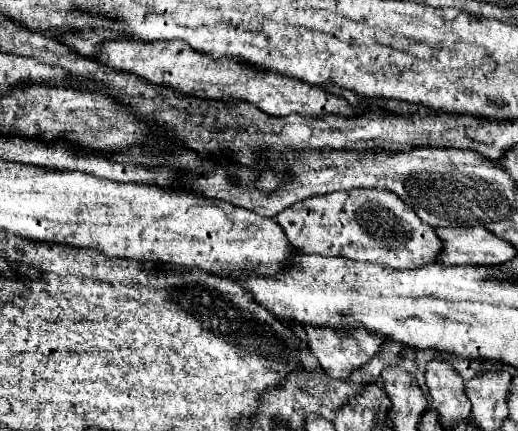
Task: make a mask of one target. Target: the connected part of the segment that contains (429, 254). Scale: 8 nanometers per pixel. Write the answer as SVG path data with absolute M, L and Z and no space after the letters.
M347 190L305 198L305 202L285 208L275 220L285 230L289 242L305 254L341 256L391 270L417 270L433 264L441 252L435 228L425 226L397 194L385 190Z

